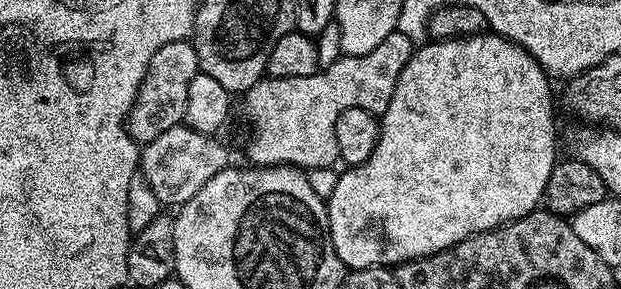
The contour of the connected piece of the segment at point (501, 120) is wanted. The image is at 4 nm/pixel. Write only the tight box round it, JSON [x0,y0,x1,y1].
[325,33,557,271]

